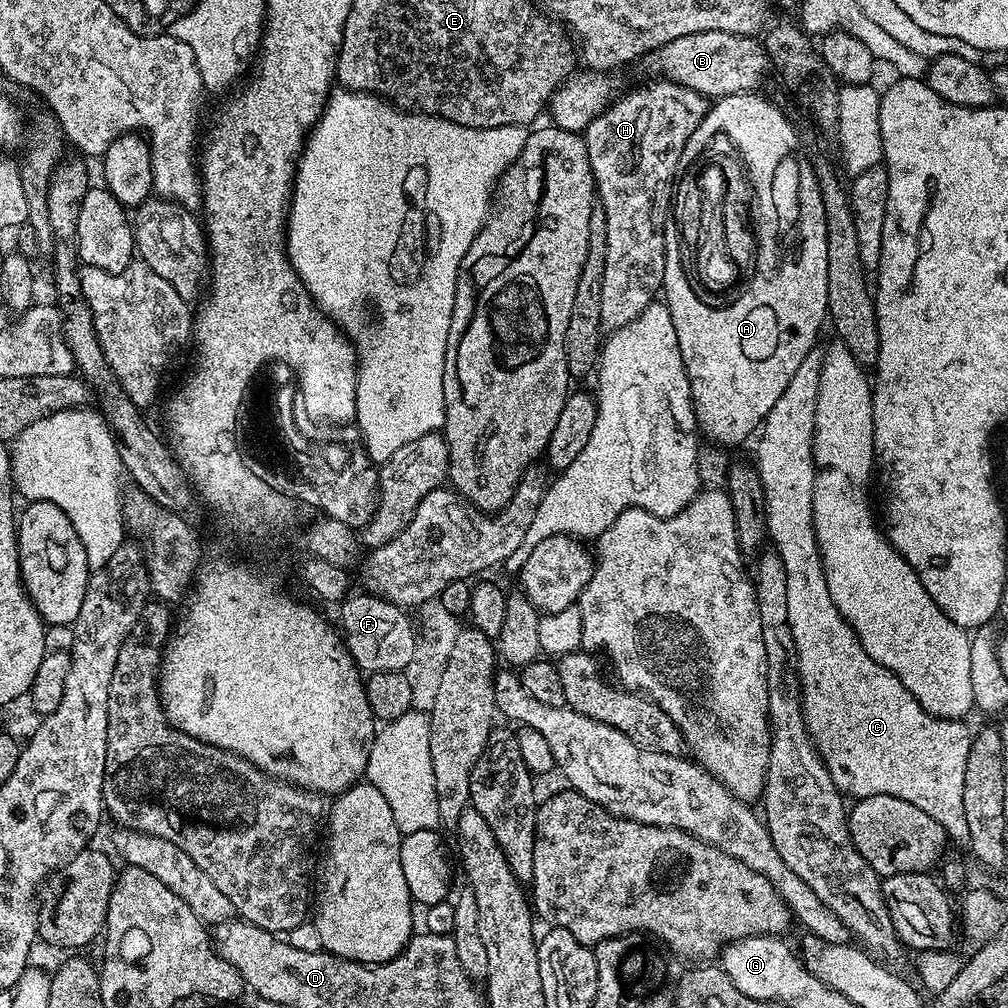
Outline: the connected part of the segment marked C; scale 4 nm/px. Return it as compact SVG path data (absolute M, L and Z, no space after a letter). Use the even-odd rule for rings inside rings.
M814 347L799 364L782 398L774 402L774 410L770 410L758 429L760 441L756 444L754 457L766 498L768 536L771 543L772 540L776 543L773 545L782 558L782 566L786 566L786 614L790 634L794 638L794 667L800 677L800 699L806 730L834 786L845 797L870 798L874 794L890 794L894 798L902 798L902 802L914 802L918 810L926 810L934 822L944 827L953 845L968 846L970 830L966 823L966 810L962 806L962 782L966 778L966 758L970 758L973 729L968 729L960 718L931 716L893 672L874 662L874 658L862 650L862 642L858 642L846 618L838 614L838 606L834 606L834 598L830 598L830 590L826 586L812 513L816 493L816 463L812 457L814 412L824 354L823 347Z

